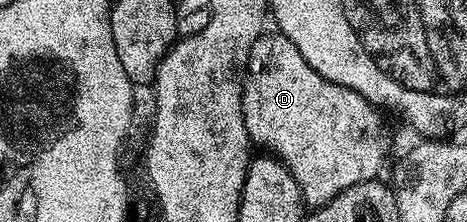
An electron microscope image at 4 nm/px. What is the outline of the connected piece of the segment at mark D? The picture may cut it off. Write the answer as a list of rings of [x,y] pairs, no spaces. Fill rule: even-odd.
[[[265,30],[254,46],[250,46],[242,94],[242,114],[248,139],[253,145],[261,144],[287,168],[300,188],[305,205],[328,204],[342,194],[342,190],[381,175],[380,167],[388,156],[388,136],[384,133],[384,120],[376,112],[379,111],[354,90],[322,78],[322,74],[302,58],[298,46],[280,31]]]

